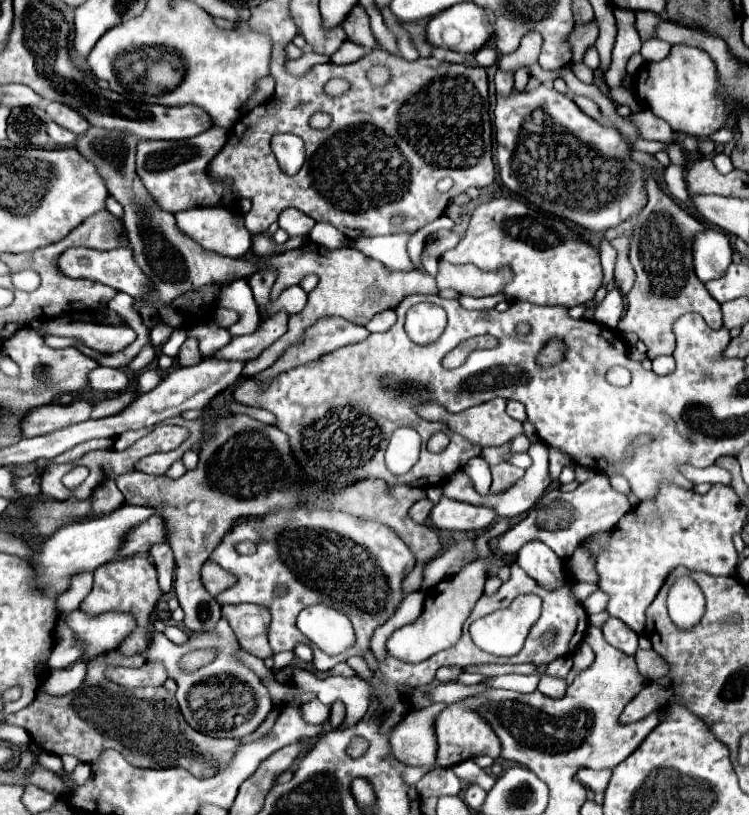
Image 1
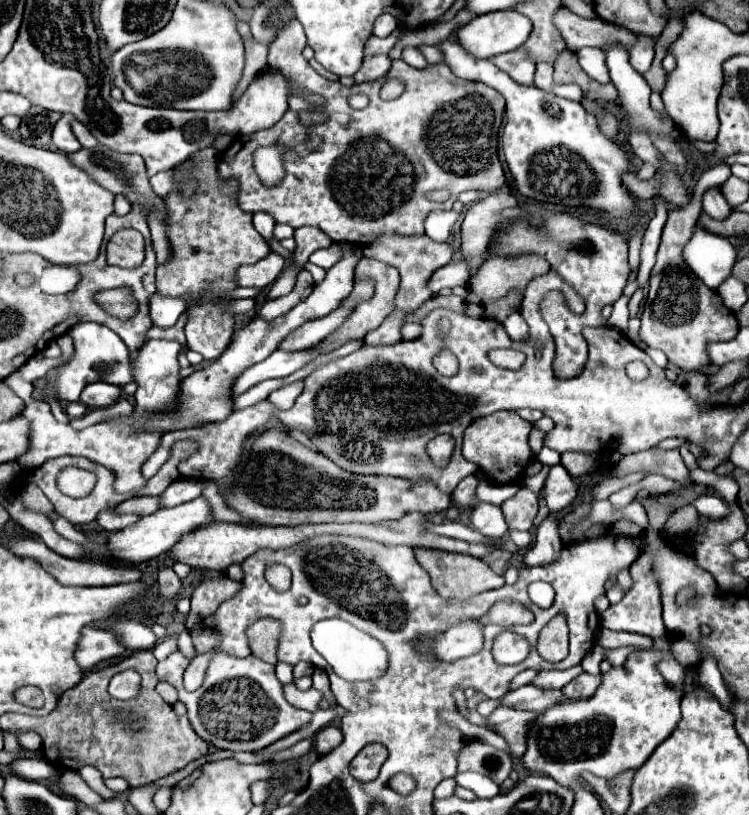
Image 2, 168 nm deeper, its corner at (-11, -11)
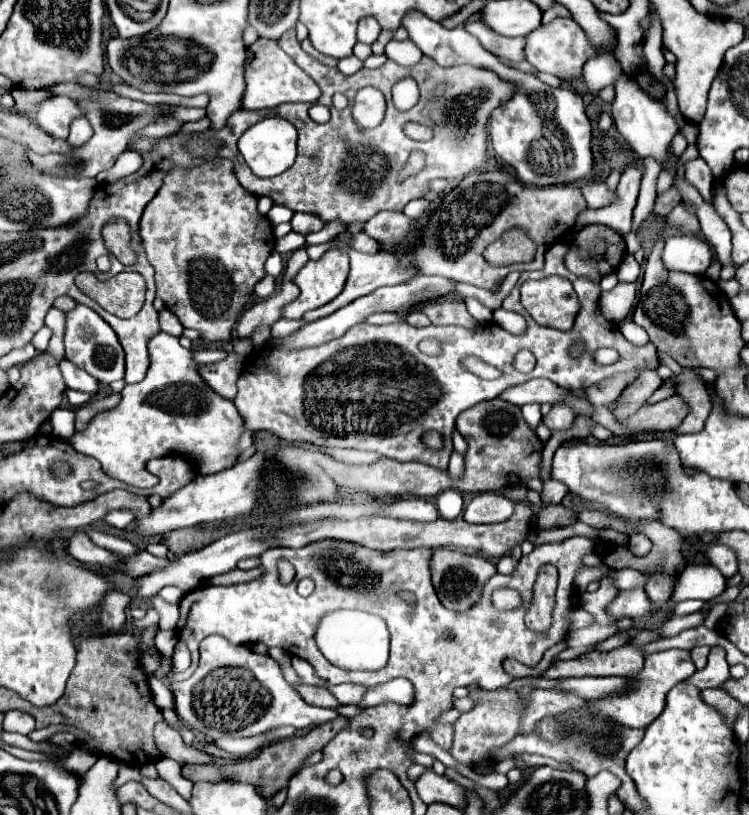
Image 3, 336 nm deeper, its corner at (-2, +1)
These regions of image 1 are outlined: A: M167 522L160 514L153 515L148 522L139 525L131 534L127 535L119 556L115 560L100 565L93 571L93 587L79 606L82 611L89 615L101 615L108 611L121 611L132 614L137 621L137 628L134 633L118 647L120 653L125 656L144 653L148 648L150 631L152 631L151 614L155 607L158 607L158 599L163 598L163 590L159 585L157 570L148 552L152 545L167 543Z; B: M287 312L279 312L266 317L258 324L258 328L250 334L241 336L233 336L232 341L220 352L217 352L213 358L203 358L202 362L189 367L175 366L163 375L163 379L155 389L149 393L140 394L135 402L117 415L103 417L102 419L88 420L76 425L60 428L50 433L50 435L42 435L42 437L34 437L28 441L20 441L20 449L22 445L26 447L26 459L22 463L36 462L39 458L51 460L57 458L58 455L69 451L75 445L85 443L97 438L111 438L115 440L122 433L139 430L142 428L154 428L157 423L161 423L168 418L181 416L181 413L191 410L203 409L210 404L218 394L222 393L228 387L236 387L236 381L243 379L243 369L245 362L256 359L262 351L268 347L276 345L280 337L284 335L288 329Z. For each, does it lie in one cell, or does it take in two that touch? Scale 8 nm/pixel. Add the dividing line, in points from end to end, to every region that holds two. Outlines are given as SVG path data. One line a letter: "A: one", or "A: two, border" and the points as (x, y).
A: two, border (147, 555), (136, 553), (118, 557)
B: two, border (213, 358), (238, 359), (244, 362)

